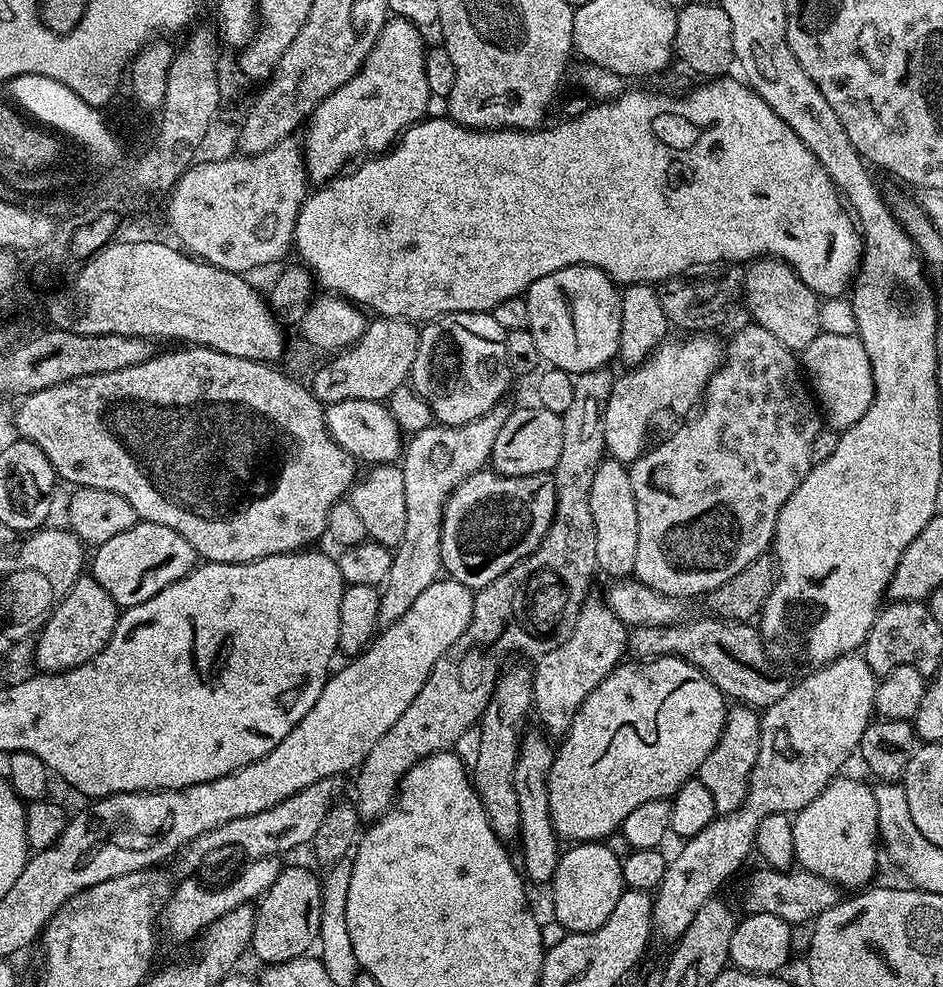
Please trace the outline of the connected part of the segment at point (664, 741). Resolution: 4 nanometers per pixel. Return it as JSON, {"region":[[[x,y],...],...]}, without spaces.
{"region":[[[658,656],[655,660],[640,660],[635,663],[619,663],[609,676],[584,699],[582,706],[576,711],[570,722],[570,730],[559,741],[560,749],[559,746],[555,749],[550,774],[548,775],[548,798],[550,800],[552,826],[561,841],[607,841],[609,836],[619,833],[620,828],[626,822],[627,816],[637,806],[642,806],[642,802],[667,800],[686,781],[693,779],[699,773],[702,762],[706,762],[706,754],[710,754],[710,750],[714,750],[714,746],[718,746],[718,738],[724,729],[730,707],[729,701],[722,694],[722,690],[718,690],[718,686],[714,686],[714,682],[710,682],[710,678],[706,678],[706,674],[702,670],[698,670],[698,666],[694,666],[677,656]]]}

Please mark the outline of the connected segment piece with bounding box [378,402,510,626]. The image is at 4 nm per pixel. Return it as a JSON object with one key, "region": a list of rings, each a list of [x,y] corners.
{"region":[[[507,403],[495,404],[482,418],[465,424],[438,424],[421,432],[411,433],[412,440],[403,445],[402,467],[404,470],[404,489],[406,490],[406,534],[394,549],[390,574],[382,588],[378,618],[380,624],[387,626],[398,622],[414,598],[426,590],[434,581],[441,579],[442,562],[442,514],[444,503],[466,478],[481,471],[491,461],[494,438],[498,430],[506,426],[510,408]]]}

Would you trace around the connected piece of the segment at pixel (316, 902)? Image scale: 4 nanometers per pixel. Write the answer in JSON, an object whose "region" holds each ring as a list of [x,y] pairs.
{"region":[[[283,867],[280,871],[278,878],[274,880],[274,886],[270,886],[270,890],[266,890],[266,894],[261,896],[258,903],[255,905],[256,910],[256,925],[252,931],[252,943],[250,945],[251,955],[256,955],[261,960],[261,965],[267,966],[271,964],[278,964],[290,962],[291,959],[298,958],[299,956],[307,956],[313,951],[314,945],[320,939],[320,886],[322,880],[319,875],[315,876],[308,868],[288,868]]]}

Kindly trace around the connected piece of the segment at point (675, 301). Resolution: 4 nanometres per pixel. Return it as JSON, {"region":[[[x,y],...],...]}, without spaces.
{"region":[[[728,266],[725,269],[725,272],[708,276],[705,280],[673,278],[655,285],[658,302],[662,302],[662,310],[673,329],[681,328],[684,334],[712,334],[717,331],[715,328],[727,322],[732,307],[741,303],[745,269],[740,266]]]}

